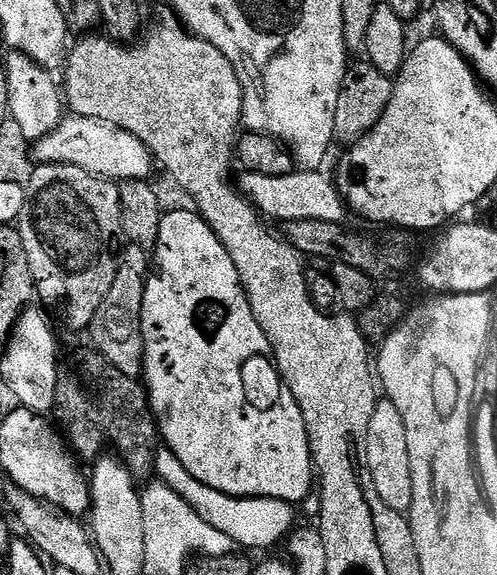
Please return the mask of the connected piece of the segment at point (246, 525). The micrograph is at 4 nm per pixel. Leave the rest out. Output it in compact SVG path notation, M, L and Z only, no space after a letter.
M166 449L156 450L154 474L168 487L173 489L197 512L202 519L209 521L217 533L225 533L240 548L242 547L271 547L274 543L282 544L291 535L296 526L295 511L292 504L280 499L239 499L236 495L226 495L193 477L181 461Z

